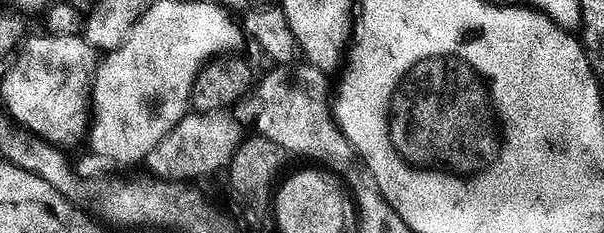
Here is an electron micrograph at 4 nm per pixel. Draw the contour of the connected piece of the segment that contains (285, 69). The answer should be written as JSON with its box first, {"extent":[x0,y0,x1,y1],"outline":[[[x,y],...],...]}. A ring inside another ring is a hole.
{"extent":[236,66,351,165],"outline":[[[273,66],[265,77],[256,81],[251,94],[236,105],[238,121],[249,120],[253,116],[256,135],[275,142],[282,153],[306,156],[306,161],[318,165],[337,164],[351,156],[346,138],[327,111],[327,96],[321,93],[323,73],[312,66]],[[237,112],[237,114],[236,114]],[[313,160],[318,160],[313,161]],[[321,163],[321,164],[320,164]]]}

